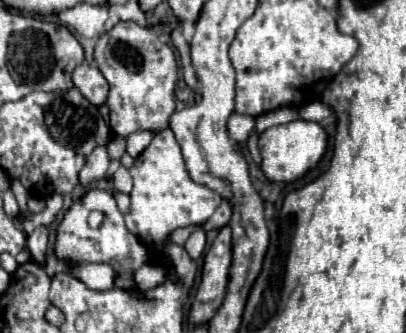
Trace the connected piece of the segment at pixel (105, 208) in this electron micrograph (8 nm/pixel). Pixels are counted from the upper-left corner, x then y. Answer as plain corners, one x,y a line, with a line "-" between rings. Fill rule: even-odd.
99,188
89,190
85,196
81,196
79,200
75,200
71,204
71,208
65,212
59,228
57,228
57,242
55,242
55,254
61,260
67,260
69,264
79,264
79,262
101,263
110,262
111,266
117,274
115,278
115,287
123,289
136,289
133,280
133,272
137,266
143,264
145,260
145,246
131,234
127,234
125,222
123,222
123,214
117,210
115,198
-
99,210
103,214
103,222
99,228
89,228
87,224
87,216
89,212
-
129,256
129,260
127,260
-
141,258
141,262
139,262
-
123,262
127,262
123,266

